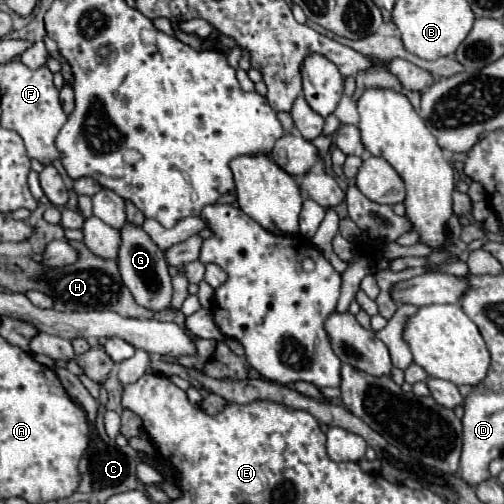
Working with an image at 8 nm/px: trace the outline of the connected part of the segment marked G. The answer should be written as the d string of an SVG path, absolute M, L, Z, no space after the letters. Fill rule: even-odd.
M125 223L119 229L119 235L121 235L121 245L119 245L117 263L119 263L121 279L127 285L127 289L133 293L137 303L141 303L143 307L147 307L151 311L161 311L161 309L169 307L173 287L171 287L171 275L167 271L165 253L151 241L151 237L139 225Z

